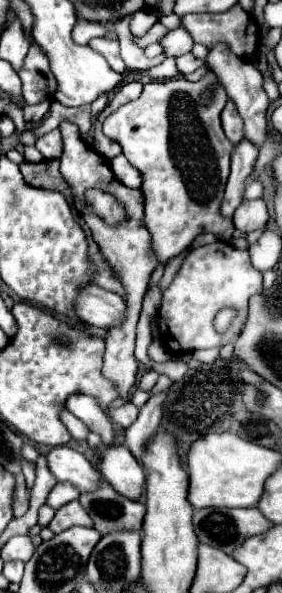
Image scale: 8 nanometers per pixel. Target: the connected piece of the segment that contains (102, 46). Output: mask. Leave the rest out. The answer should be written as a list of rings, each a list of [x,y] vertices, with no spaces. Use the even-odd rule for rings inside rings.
[[[91,39],[91,49],[99,51],[107,63],[111,65],[113,71],[121,73],[123,71],[123,59],[119,57],[119,43],[117,41],[109,41],[109,39]]]

